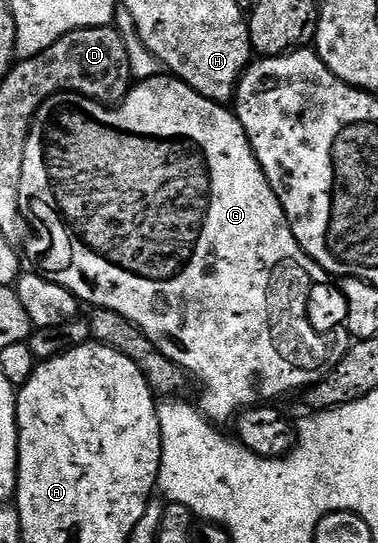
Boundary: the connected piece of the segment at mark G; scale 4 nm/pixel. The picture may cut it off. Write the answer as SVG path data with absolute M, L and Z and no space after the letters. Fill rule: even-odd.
M159 73L152 79L135 82L131 86L129 93L122 98L122 102L117 105L97 103L94 99L78 95L74 91L61 91L45 99L38 107L38 112L34 115L34 120L28 133L28 141L24 145L24 161L22 162L22 172L20 173L18 201L20 203L20 213L27 228L32 232L32 235L34 231L35 237L38 238L34 243L34 255L38 258L37 270L41 275L56 285L64 285L64 289L68 289L83 304L91 303L89 305L91 308L97 309L103 307L104 309L112 309L116 313L120 313L120 317L132 321L132 325L139 327L144 333L144 337L148 337L148 341L152 341L152 345L156 345L156 349L160 349L160 353L164 353L164 357L168 357L168 361L180 365L187 376L194 378L195 375L202 382L202 403L200 402L200 410L215 425L223 425L222 423L226 422L229 424L237 416L238 412L243 411L245 407L257 407L259 403L278 401L281 395L290 395L293 391L299 391L299 393L305 392L313 387L314 384L320 382L330 372L331 367L335 367L338 364L338 360L342 357L342 352L346 350L351 342L350 334L346 332L345 326L338 325L335 331L321 331L320 328L314 327L313 321L310 320L310 314L313 313L314 307L318 307L322 303L322 299L318 294L326 287L325 281L327 282L328 279L326 270L307 253L300 245L300 241L296 241L296 237L292 233L292 225L288 225L288 217L284 213L284 209L280 205L272 185L268 185L268 177L264 177L264 169L260 169L260 161L256 161L256 153L252 153L252 145L244 133L244 125L240 125L238 116L234 114L229 106L213 103L208 97L200 97L200 93L192 90L187 83L182 83L169 74Z

